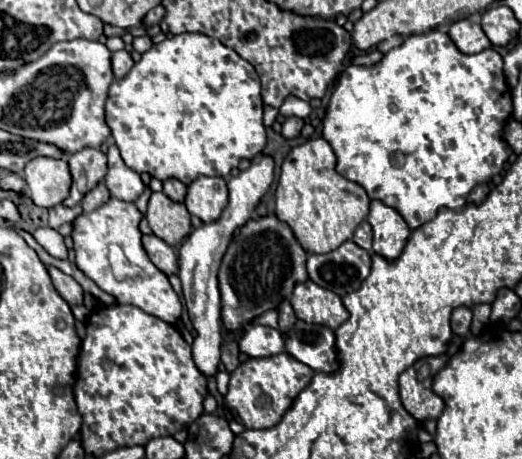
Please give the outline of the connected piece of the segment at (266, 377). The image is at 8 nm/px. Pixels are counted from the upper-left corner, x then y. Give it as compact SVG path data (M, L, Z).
M288 353L266 359L246 359L230 373L230 385L224 403L246 429L268 429L282 419L296 395L310 383L312 375L314 371L308 365L296 361Z

